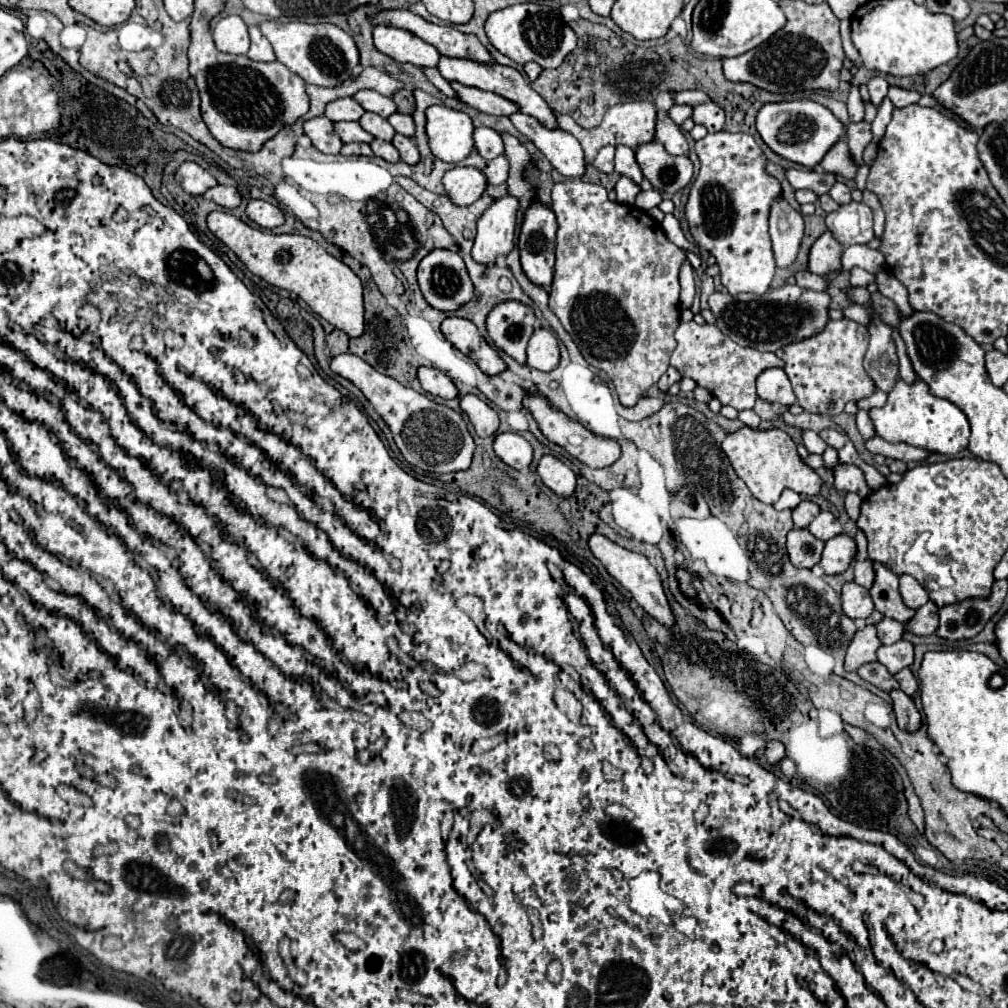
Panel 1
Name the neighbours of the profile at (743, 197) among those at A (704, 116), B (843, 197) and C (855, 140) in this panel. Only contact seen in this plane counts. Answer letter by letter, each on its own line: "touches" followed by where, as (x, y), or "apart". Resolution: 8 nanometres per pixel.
A: touches (715, 132)
B: apart
C: apart

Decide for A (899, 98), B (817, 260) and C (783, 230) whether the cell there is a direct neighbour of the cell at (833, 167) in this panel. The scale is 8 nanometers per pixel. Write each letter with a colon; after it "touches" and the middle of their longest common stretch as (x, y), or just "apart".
A: apart
B: apart
C: apart

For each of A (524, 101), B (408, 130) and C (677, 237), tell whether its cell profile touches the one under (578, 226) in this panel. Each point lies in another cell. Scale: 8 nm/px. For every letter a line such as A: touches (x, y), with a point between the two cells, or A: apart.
A: apart
B: apart
C: touches (670, 239)

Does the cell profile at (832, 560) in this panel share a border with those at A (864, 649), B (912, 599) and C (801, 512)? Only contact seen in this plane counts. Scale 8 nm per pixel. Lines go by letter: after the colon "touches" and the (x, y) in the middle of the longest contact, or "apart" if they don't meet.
A: apart
B: apart
C: apart

